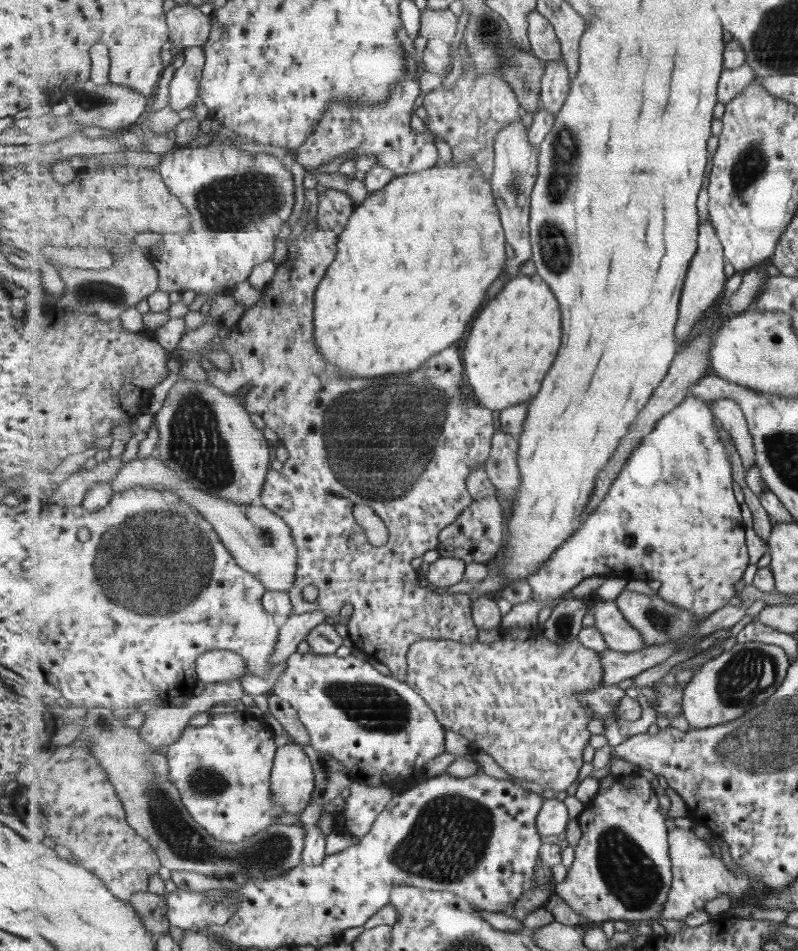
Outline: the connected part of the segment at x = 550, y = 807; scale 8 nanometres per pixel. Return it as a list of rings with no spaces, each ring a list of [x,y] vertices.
[[[554,795],[553,798],[544,801],[536,825],[541,836],[555,836],[567,830],[569,820],[571,820],[571,814],[567,804],[562,801],[561,796]]]

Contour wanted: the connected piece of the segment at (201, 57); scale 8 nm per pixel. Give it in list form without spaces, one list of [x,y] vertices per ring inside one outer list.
[[[189,46],[178,51],[183,54],[184,61],[180,67],[174,70],[172,78],[168,84],[168,107],[173,112],[179,113],[179,110],[191,108],[200,96],[200,82],[203,78],[203,69],[206,65],[206,54],[203,47]]]

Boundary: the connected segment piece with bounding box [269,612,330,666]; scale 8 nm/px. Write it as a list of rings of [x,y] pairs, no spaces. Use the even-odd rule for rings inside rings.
[[[309,612],[305,614],[293,614],[280,628],[280,635],[276,652],[271,657],[271,666],[286,661],[297,653],[297,646],[308,639],[308,635],[319,625],[330,621],[323,612]]]

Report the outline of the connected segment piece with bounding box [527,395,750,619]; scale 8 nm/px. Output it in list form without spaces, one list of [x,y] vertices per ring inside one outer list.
[[[689,395],[656,424],[653,432],[636,448],[629,464],[625,464],[621,476],[615,479],[595,512],[556,550],[540,571],[528,576],[533,588],[533,602],[555,607],[581,581],[602,575],[627,581],[659,580],[662,585],[657,599],[685,607],[700,619],[729,605],[729,600],[736,595],[735,584],[740,583],[749,568],[750,554],[747,528],[741,516],[741,500],[735,497],[733,490],[733,464],[725,444],[721,442],[715,417],[704,400]]]

